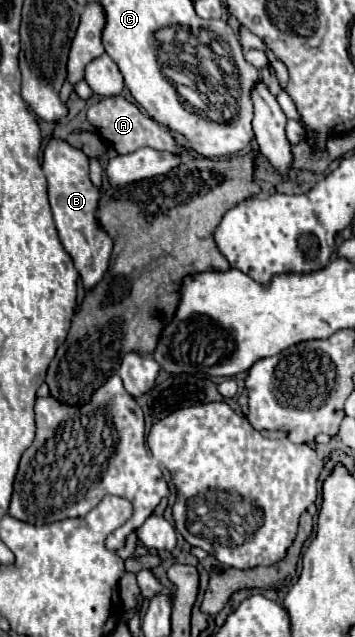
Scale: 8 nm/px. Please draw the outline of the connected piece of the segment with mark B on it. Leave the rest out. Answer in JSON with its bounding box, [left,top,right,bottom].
[43,139,113,289]

